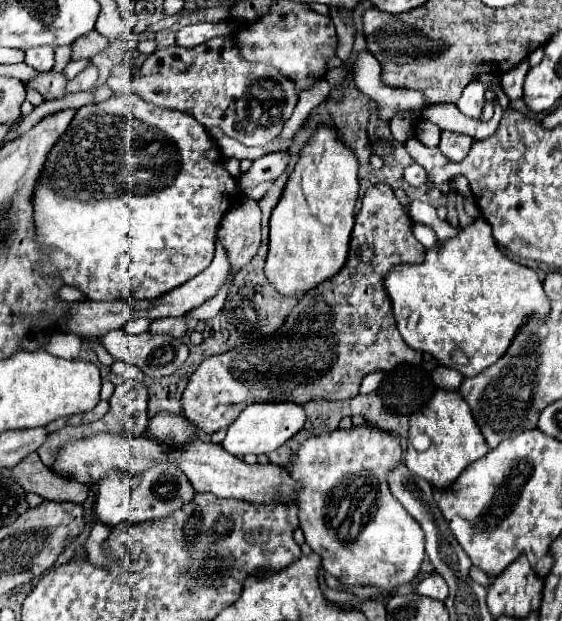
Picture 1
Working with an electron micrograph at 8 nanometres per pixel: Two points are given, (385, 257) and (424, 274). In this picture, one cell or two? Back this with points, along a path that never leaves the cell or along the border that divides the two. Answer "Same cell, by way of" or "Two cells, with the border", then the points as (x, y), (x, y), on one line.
Two cells, with the border (397, 322), (393, 315), (390, 295), (385, 287), (385, 279), (394, 266), (422, 264), (425, 260), (426, 249)

